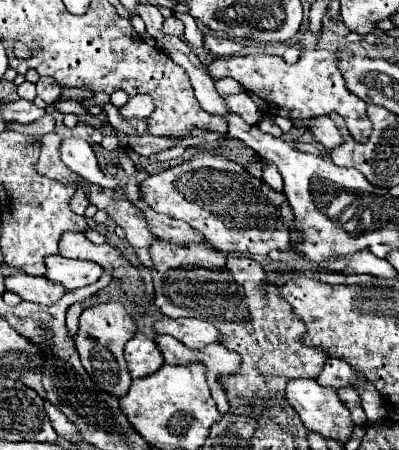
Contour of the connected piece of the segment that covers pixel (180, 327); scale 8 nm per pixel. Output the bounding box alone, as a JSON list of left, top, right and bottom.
[153,318,221,348]

